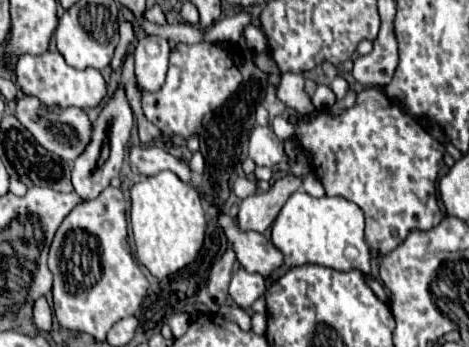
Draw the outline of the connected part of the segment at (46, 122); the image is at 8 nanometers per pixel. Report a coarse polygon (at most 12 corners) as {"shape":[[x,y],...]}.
{"shape":[[16,100],[16,116],[46,150],[68,162],[92,124],[80,108]]}

